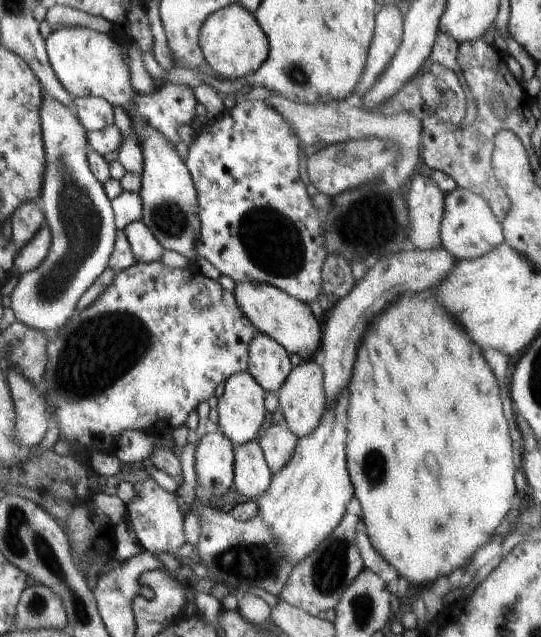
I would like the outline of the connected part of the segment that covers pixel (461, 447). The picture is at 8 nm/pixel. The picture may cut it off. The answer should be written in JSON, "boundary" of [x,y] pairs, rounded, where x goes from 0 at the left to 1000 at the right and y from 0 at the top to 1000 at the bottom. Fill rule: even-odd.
{"boundary":[[[791,458],[750,465],[736,471],[721,484],[713,484],[680,515],[662,546],[662,562],[654,571],[651,603],[647,612],[647,634],[643,639],[641,689],[638,711],[641,736],[654,768],[656,780],[669,797],[669,818],[677,824],[677,838],[691,863],[717,882],[738,904],[754,911],[760,926],[795,920],[799,914],[828,904],[834,898],[856,892],[876,873],[876,867],[913,840],[913,834],[945,799],[943,785],[957,772],[950,761],[954,744],[952,717],[946,716],[950,700],[943,688],[939,659],[932,653],[928,625],[921,615],[921,600],[906,584],[887,546],[861,527],[861,521],[806,477],[799,477]],[[802,713],[813,728],[813,750],[802,750],[784,728],[784,716]]]}

